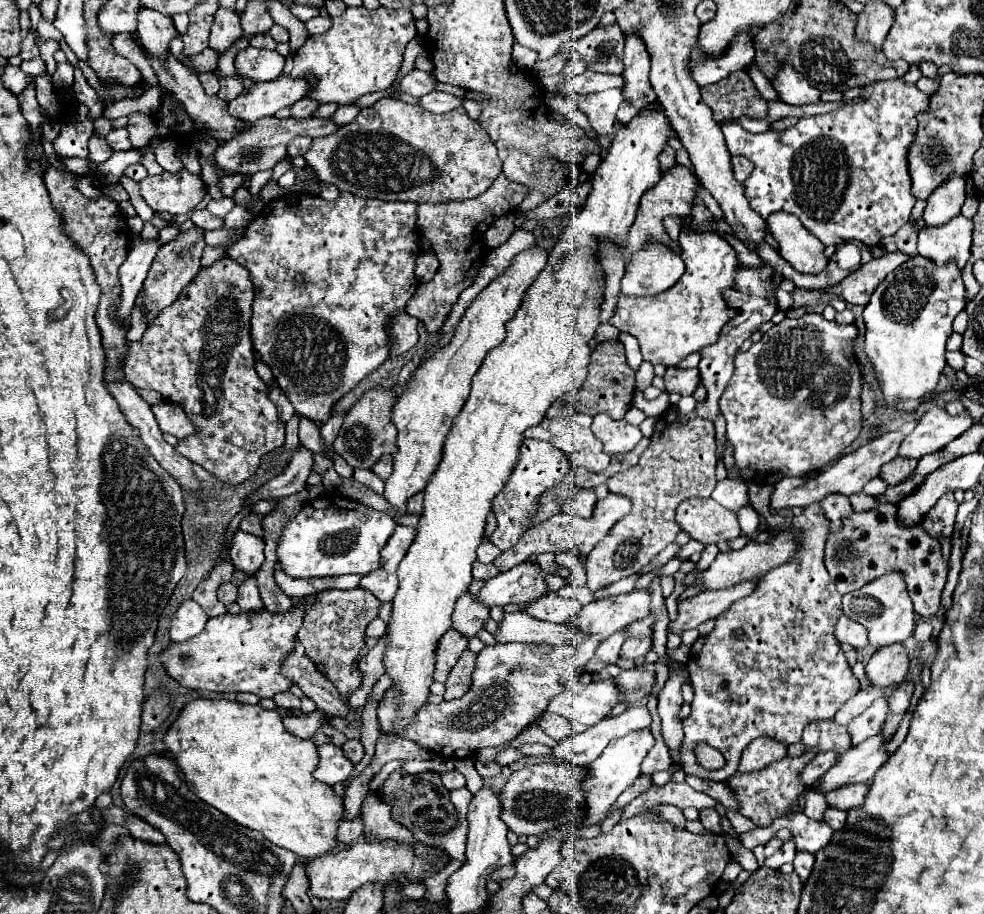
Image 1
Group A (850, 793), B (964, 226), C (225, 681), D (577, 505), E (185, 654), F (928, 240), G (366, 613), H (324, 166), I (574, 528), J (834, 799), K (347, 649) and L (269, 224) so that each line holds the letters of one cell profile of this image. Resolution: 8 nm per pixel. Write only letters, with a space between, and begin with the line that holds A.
A J
B F
C E
D
G K
H
I
L

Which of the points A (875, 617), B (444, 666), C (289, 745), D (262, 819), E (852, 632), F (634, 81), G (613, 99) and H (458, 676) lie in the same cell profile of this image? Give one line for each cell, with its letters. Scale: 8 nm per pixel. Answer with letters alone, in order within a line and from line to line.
A
B
C D
E
F
G
H

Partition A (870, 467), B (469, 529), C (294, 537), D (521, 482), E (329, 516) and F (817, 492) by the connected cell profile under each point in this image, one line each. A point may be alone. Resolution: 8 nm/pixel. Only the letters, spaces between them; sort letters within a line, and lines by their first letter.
A F
B
C E
D

